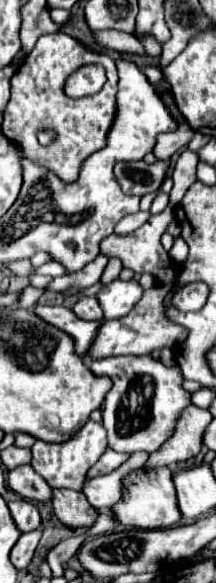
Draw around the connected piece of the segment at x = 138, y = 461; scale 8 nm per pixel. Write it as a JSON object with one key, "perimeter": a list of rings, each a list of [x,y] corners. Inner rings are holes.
{"perimeter":[[[140,452],[140,454],[132,454],[128,458],[128,462],[124,462],[118,470],[106,474],[106,476],[98,476],[98,478],[92,478],[84,484],[84,496],[88,498],[88,502],[96,508],[96,510],[106,510],[110,506],[114,506],[114,502],[118,502],[118,498],[122,496],[124,492],[124,478],[140,468],[144,462],[146,462],[148,454],[146,452]]]}

